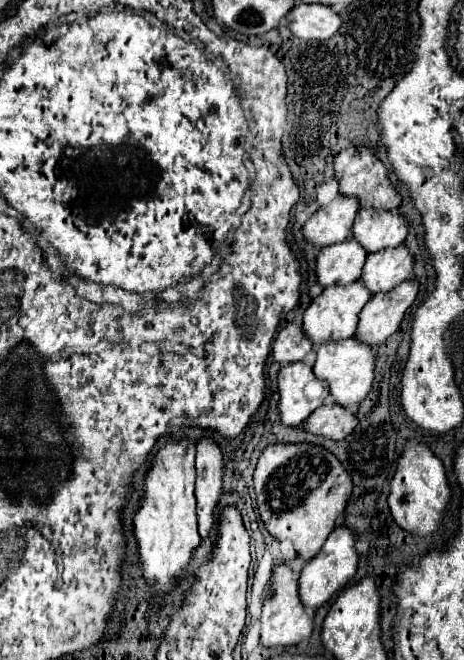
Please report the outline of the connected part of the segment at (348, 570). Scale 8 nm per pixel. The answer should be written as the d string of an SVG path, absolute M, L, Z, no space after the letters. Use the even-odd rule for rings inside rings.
M335 527L333 533L327 537L321 551L315 555L313 561L307 561L301 577L299 577L299 599L303 607L307 609L319 609L323 603L327 603L339 589L347 585L347 581L357 571L357 553L353 549L353 533L347 527Z

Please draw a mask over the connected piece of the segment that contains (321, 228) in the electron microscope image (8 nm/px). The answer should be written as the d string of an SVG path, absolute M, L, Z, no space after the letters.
M337 195L327 207L315 211L303 225L301 233L305 241L315 247L343 243L349 237L357 209L359 209L357 199Z

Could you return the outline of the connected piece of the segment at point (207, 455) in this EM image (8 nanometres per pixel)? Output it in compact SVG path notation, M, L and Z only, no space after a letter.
M203 437L197 443L197 517L199 517L199 535L207 537L209 529L215 523L215 505L221 495L223 479L223 453L213 437Z

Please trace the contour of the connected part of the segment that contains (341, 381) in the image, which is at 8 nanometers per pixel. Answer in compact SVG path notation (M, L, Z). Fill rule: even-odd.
M355 337L321 345L317 349L317 361L313 367L315 377L329 385L329 395L331 395L333 403L337 403L345 409L359 405L365 399L365 395L369 393L371 383L373 383L373 369L375 369L375 363L373 363L371 347L359 343Z

